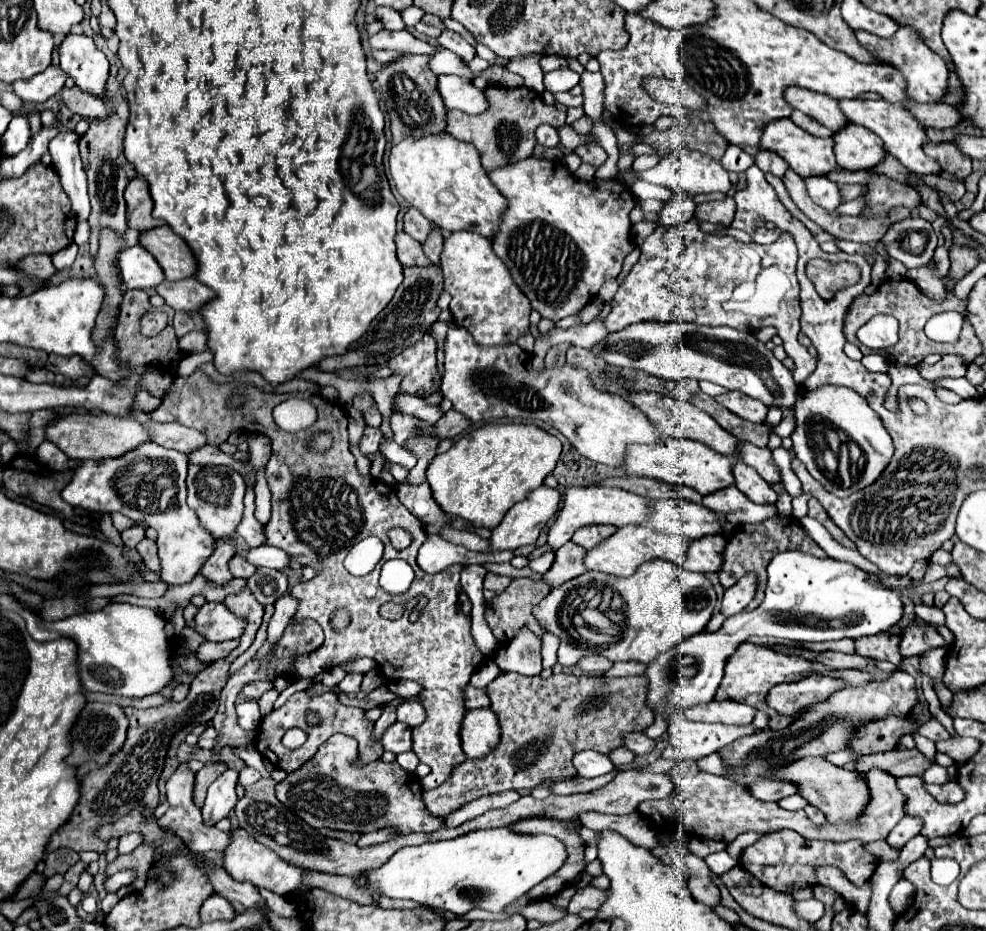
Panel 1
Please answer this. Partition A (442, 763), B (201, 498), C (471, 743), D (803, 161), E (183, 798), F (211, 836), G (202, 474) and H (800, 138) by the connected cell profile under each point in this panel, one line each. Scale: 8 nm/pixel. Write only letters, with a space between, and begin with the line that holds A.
A
B G
C
D H
E F

